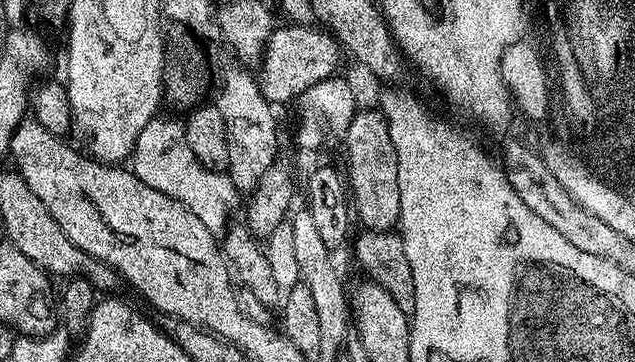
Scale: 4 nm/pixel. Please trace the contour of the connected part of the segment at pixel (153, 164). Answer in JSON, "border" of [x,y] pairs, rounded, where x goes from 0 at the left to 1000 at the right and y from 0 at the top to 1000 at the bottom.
{"border":[[[246,320],[213,390],[208,414],[206,467],[235,519],[291,564],[329,641],[337,652],[350,649],[361,605],[356,597],[361,569],[370,547],[369,489],[356,475],[328,475],[304,431],[296,392],[290,384],[291,343],[272,326]]]}

